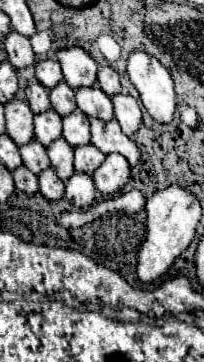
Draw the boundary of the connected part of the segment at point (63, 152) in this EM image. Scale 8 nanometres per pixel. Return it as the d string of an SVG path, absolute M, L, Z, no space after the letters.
M61 137L49 145L47 153L57 177L67 181L73 175L73 147Z

